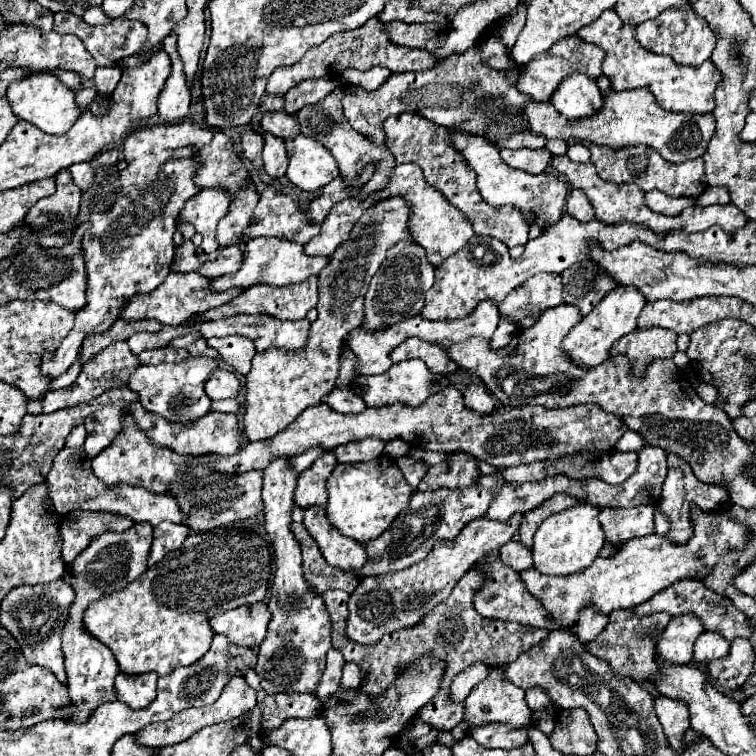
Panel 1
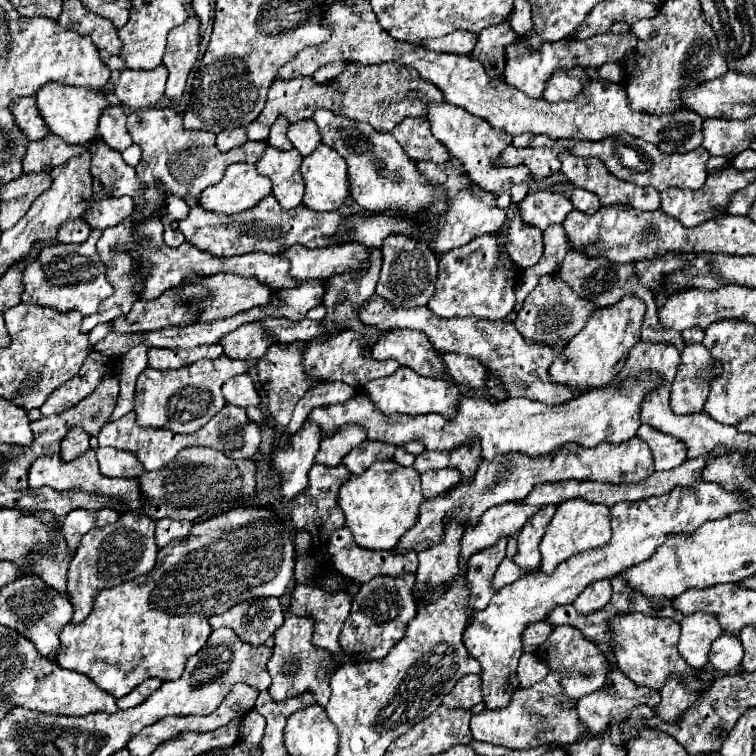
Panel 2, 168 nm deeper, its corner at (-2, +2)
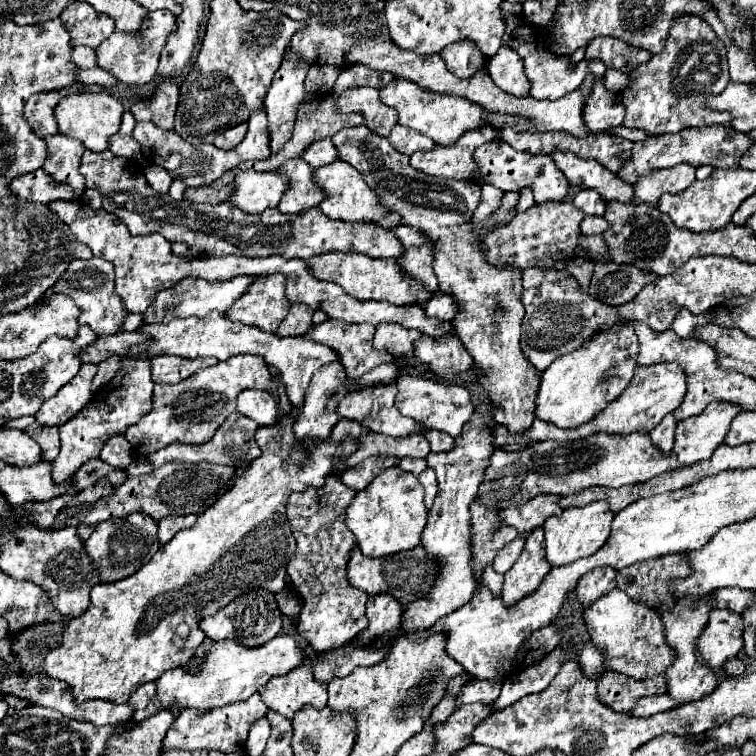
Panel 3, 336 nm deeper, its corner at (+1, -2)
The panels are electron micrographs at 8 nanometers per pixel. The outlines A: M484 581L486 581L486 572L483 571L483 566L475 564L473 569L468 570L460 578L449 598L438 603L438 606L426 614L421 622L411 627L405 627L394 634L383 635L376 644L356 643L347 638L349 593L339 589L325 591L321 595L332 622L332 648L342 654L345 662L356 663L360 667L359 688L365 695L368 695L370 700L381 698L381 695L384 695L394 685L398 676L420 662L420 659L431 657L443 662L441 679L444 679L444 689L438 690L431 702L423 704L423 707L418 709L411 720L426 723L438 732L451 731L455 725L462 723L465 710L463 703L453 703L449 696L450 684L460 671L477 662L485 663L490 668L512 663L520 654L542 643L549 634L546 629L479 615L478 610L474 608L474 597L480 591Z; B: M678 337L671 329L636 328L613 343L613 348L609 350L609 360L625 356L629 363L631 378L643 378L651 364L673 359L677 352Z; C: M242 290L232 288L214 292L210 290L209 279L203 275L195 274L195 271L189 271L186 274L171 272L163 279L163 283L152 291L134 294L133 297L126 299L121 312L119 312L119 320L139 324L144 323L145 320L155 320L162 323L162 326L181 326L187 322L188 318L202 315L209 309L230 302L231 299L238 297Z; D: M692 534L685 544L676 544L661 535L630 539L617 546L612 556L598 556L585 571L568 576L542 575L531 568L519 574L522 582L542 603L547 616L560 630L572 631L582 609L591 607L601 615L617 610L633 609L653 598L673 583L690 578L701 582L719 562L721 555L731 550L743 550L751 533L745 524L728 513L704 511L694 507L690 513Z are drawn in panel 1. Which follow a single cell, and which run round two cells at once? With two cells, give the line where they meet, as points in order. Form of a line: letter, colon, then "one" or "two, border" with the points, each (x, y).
A: one
B: one
C: one
D: one

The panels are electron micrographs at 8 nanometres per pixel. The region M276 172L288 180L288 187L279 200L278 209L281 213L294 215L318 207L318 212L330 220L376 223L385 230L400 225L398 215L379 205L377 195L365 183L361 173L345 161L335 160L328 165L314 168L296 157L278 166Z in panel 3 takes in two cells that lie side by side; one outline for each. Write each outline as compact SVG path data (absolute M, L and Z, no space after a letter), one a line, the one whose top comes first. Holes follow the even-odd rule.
M296 157L278 166L276 172L288 180L288 187L279 200L281 213L294 215L318 207L322 192L312 181L314 167Z
M335 160L328 165L314 168L312 181L322 192L322 201L318 205L318 212L321 212L322 216L327 216L330 220L376 223L385 230L400 225L398 215L379 205L375 192L365 183L361 173L349 163Z

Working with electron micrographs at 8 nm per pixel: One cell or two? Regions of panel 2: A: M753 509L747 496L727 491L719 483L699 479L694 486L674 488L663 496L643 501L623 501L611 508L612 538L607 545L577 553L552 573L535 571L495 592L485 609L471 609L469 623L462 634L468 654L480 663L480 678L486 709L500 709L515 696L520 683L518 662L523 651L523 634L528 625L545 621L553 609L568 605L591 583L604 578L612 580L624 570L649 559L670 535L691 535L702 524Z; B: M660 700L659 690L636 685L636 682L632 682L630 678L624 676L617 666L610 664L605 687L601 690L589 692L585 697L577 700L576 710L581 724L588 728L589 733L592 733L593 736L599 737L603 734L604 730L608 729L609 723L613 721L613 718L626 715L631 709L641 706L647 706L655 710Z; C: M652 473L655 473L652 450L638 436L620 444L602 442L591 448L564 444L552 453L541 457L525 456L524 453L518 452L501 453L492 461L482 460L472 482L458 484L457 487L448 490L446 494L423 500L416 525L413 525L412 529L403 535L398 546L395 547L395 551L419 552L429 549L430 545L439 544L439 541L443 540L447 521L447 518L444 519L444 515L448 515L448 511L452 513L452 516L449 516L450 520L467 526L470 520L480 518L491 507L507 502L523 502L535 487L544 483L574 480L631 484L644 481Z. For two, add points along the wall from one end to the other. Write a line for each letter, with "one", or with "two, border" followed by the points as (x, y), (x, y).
A: one
B: one
C: one

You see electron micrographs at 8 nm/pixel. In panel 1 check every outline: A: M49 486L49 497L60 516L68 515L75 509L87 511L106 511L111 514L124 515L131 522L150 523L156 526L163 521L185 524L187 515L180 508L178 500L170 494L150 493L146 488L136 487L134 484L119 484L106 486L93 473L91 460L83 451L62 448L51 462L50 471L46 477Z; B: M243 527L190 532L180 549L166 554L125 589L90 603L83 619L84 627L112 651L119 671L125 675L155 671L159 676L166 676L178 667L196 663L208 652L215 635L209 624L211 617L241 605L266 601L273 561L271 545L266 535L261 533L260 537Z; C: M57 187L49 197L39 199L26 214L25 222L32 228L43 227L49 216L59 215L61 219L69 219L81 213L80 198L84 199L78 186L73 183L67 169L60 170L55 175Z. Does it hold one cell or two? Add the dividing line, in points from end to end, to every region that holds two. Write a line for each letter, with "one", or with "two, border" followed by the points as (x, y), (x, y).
A: one
B: one
C: one

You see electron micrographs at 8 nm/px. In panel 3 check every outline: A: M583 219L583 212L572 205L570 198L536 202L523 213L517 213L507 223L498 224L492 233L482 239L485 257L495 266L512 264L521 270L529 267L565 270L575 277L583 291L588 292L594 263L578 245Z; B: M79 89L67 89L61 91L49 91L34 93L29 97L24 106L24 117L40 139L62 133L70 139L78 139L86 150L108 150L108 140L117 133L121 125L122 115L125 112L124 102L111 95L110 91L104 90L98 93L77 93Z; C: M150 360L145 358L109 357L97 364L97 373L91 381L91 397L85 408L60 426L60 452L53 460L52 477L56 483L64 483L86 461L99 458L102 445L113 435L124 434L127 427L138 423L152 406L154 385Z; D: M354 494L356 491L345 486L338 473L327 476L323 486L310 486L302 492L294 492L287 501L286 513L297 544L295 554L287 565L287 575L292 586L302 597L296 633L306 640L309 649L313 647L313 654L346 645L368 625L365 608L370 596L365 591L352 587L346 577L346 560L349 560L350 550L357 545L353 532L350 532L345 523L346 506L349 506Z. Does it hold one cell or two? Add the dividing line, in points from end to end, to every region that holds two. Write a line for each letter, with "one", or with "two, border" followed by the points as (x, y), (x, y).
A: one
B: two, border (76, 93), (66, 94), (53, 106), (52, 115), (56, 121), (58, 131)
C: two, border (122, 358), (120, 367), (111, 380), (100, 389), (91, 393)
D: one

